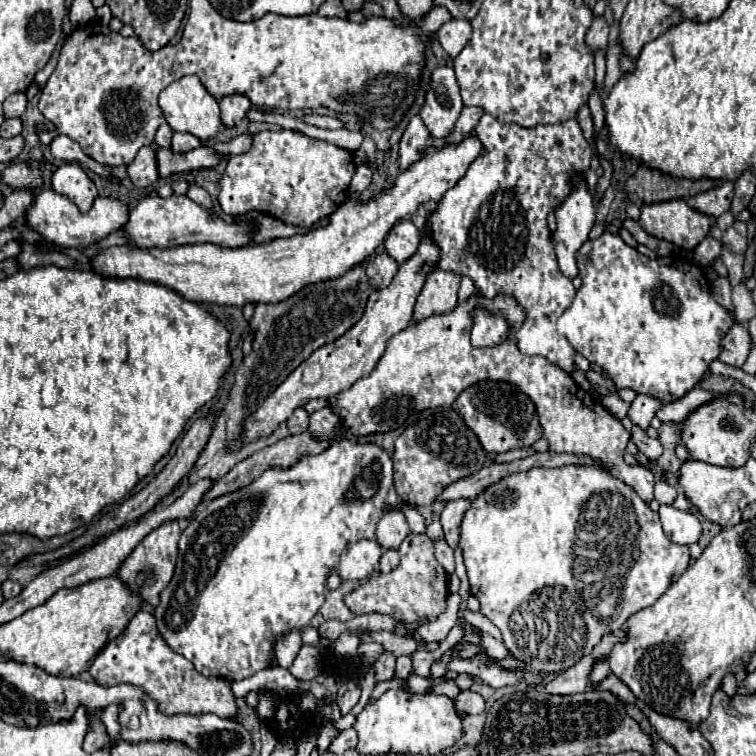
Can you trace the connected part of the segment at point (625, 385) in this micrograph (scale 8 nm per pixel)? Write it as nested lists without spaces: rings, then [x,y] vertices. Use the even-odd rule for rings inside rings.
[[[605,231],[595,241],[585,241],[577,251],[581,287],[571,307],[557,319],[557,329],[569,339],[577,353],[595,361],[609,373],[619,389],[633,389],[671,403],[691,391],[709,371],[709,363],[721,353],[721,339],[731,329],[733,319],[709,291],[705,271],[689,261],[689,267],[677,257],[665,257],[665,267],[651,261],[635,247],[629,247],[619,235]]]

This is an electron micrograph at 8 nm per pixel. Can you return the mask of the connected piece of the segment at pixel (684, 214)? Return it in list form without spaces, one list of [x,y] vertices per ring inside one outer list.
[[[683,199],[641,205],[639,223],[645,233],[671,241],[681,249],[695,249],[711,229],[711,219],[691,209]]]

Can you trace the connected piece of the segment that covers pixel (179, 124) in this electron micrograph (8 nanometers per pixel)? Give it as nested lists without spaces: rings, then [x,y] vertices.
[[[195,75],[181,77],[179,81],[173,81],[161,95],[159,95],[159,107],[165,113],[167,123],[173,131],[185,131],[195,135],[201,143],[213,139],[219,133],[221,117],[219,117],[219,105],[213,95],[207,93],[207,89],[201,85],[201,81]]]

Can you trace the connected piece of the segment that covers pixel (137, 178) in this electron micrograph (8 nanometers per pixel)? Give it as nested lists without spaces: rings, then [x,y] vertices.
[[[153,147],[139,149],[137,157],[127,167],[127,171],[129,171],[129,177],[131,177],[135,187],[149,187],[149,185],[153,185],[159,179],[155,149]]]

